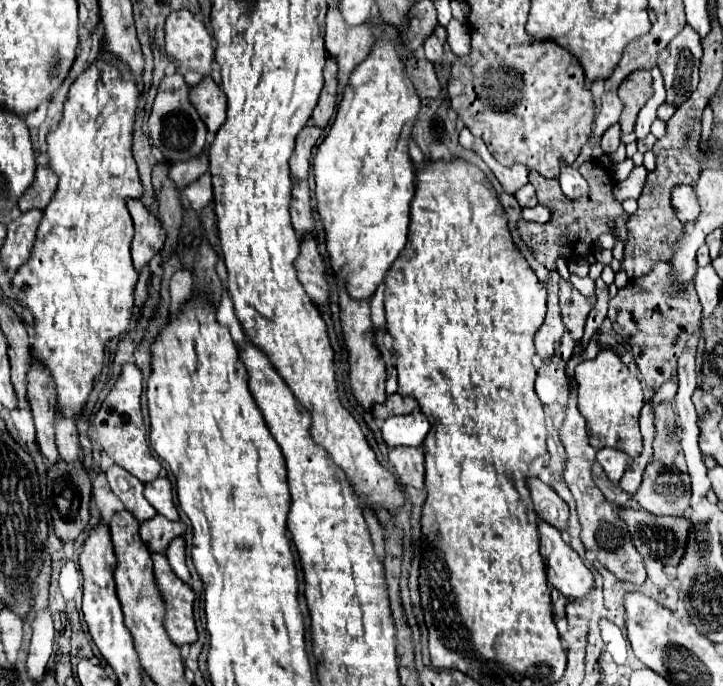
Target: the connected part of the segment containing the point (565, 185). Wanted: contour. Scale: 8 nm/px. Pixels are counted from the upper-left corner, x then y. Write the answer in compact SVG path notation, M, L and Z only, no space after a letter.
M562 167L560 169L560 175L558 175L558 181L560 181L560 187L562 187L562 193L570 199L580 199L584 195L588 195L588 183L586 179L580 175L578 169L572 169L572 167Z

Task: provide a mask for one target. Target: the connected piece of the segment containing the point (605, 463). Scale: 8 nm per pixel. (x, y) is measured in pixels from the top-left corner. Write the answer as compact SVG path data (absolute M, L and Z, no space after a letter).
M610 447L600 449L600 451L596 453L596 461L604 467L606 475L610 477L610 481L612 481L614 485L618 485L618 481L622 479L624 469L628 467L628 459L630 459L628 455L624 455L624 453L618 451L618 449L610 449Z

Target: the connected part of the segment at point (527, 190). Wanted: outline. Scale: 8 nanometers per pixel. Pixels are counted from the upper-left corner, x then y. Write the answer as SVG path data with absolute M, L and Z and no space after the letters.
M528 183L526 187L522 187L516 195L516 201L520 207L534 207L538 201L536 201L536 195L534 195L534 187Z

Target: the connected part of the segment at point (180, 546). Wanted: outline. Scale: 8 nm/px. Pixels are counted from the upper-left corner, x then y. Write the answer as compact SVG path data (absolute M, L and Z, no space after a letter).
M176 537L172 543L170 543L170 547L168 547L168 551L166 551L166 557L168 557L168 561L170 561L170 567L172 567L172 571L182 579L182 581L190 581L190 571L188 571L188 567L186 567L186 541L184 541L184 537Z

